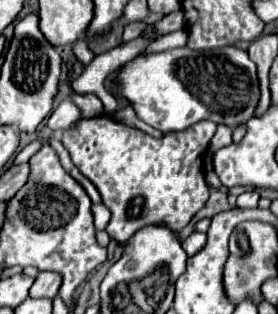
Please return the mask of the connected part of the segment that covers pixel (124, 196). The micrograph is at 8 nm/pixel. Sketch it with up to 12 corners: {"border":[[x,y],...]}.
{"border":[[109,116],[63,130],[123,244],[205,206],[217,124],[153,138]]}

